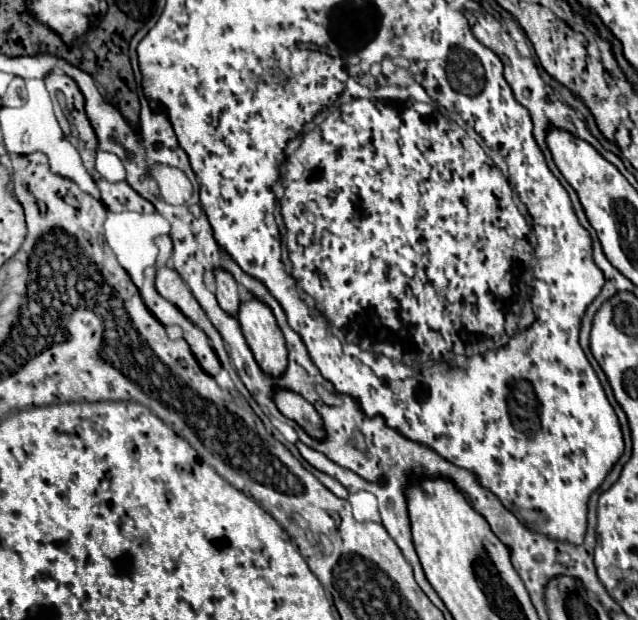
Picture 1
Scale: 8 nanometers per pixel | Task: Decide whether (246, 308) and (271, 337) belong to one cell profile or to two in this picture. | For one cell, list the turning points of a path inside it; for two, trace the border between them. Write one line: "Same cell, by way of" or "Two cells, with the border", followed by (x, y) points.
Same cell, by way of (254, 329)

